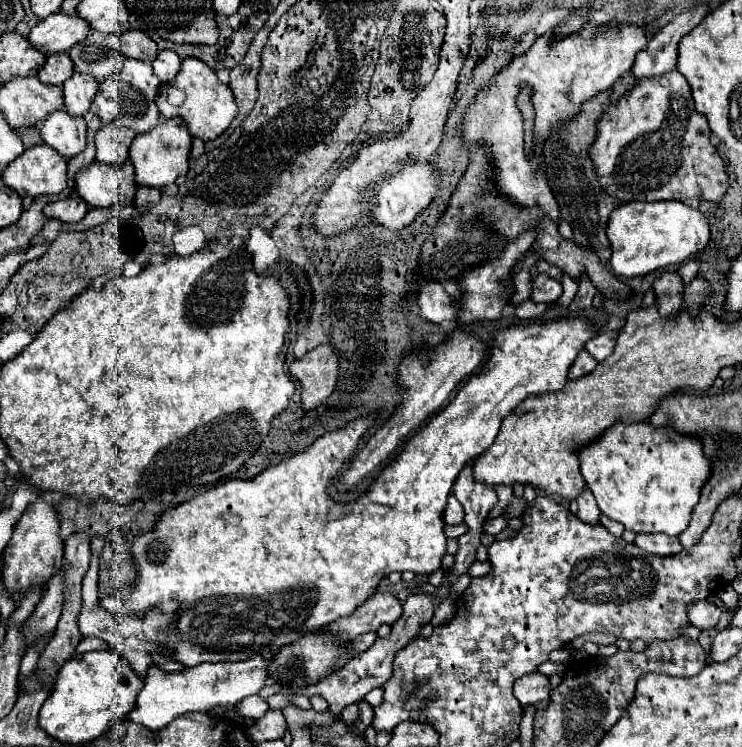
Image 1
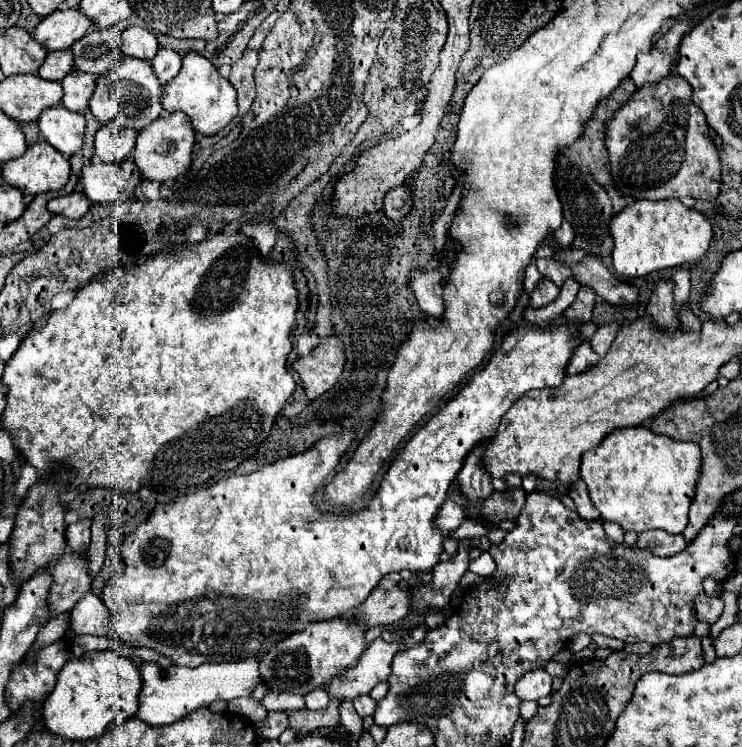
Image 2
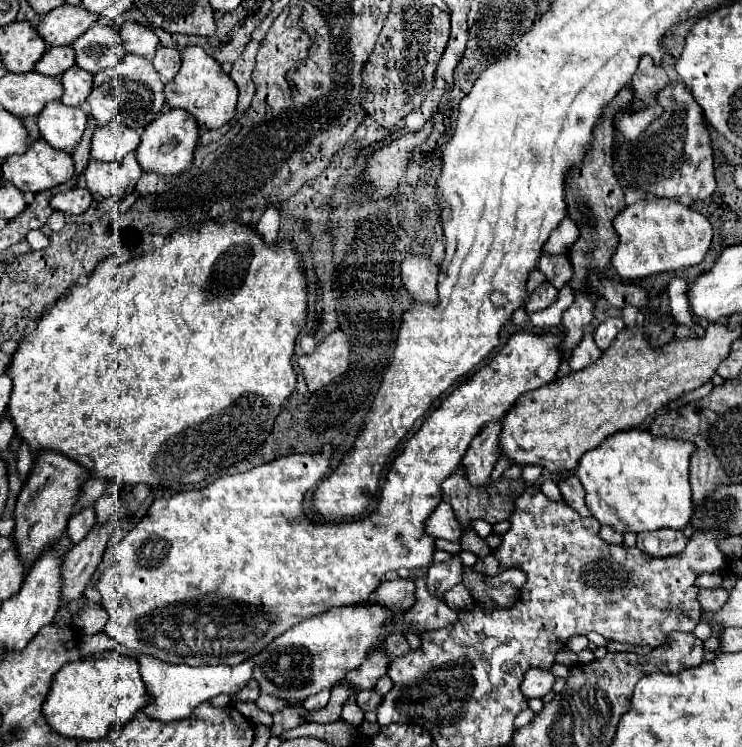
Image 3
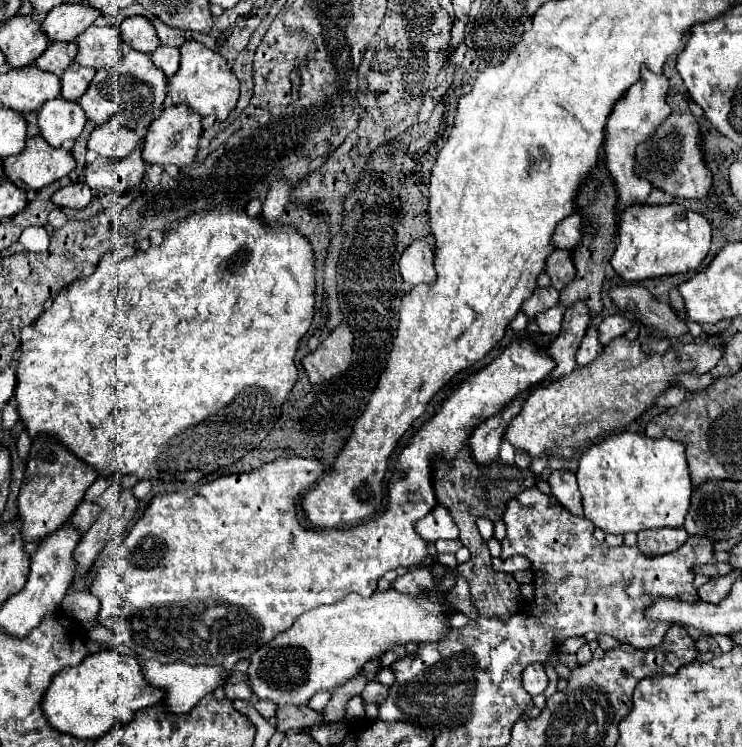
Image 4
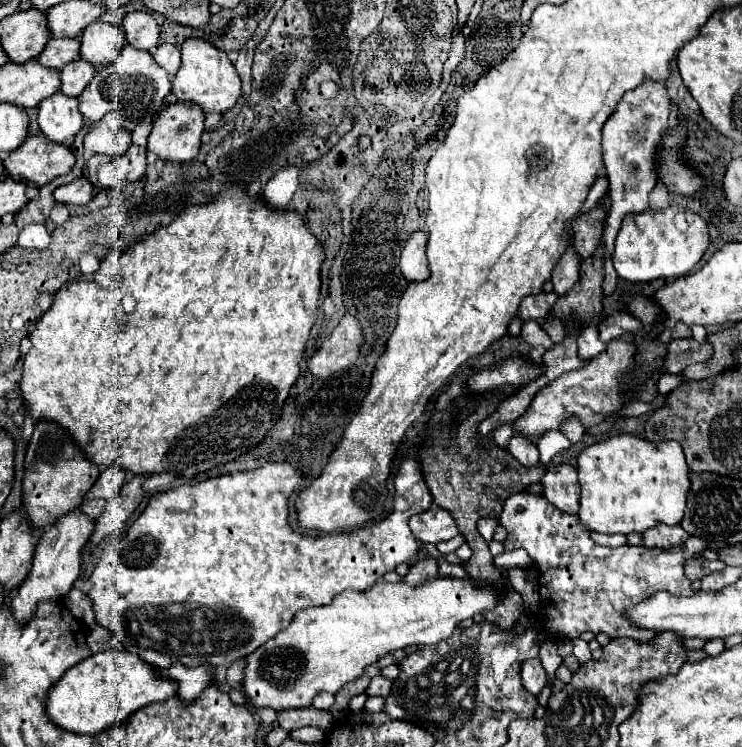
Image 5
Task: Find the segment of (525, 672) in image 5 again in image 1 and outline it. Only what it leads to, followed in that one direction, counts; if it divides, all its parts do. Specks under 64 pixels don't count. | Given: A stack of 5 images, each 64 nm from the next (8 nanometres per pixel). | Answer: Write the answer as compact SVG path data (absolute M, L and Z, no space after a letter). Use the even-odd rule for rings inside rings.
M540 672L526 674L514 682L514 696L522 702L522 706L536 704L540 700L550 698L550 682L548 676Z

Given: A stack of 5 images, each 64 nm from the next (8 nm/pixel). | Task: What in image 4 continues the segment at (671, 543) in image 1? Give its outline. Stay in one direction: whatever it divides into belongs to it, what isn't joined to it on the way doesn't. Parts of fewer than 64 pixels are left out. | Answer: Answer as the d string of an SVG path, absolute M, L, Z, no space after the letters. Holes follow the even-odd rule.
M660 528L660 530L644 530L638 534L638 548L646 556L660 556L678 550L688 540L684 528Z

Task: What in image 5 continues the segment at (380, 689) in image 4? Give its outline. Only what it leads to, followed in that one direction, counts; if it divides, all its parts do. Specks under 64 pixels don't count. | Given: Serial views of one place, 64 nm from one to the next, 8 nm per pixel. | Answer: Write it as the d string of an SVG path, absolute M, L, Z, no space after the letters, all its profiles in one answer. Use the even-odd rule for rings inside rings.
M374 676L370 686L368 686L368 690L366 690L366 694L368 696L382 696L382 698L386 698L390 694L390 686L392 686L390 680L386 680L382 676Z

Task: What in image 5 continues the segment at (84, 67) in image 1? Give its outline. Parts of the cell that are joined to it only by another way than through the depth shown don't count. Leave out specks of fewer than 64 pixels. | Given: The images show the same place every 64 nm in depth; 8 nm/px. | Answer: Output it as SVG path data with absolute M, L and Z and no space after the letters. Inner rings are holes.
M94 22L88 28L84 28L80 36L80 58L96 68L108 66L118 58L124 44L126 38L120 26Z

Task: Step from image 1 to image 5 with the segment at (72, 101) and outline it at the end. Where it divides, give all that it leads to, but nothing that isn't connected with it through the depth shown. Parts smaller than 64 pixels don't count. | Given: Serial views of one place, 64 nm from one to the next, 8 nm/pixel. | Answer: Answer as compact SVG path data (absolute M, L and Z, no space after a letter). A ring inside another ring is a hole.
M74 60L72 64L64 66L64 70L60 74L62 94L78 98L84 92L84 88L90 84L94 74L96 74L96 68L84 60Z

